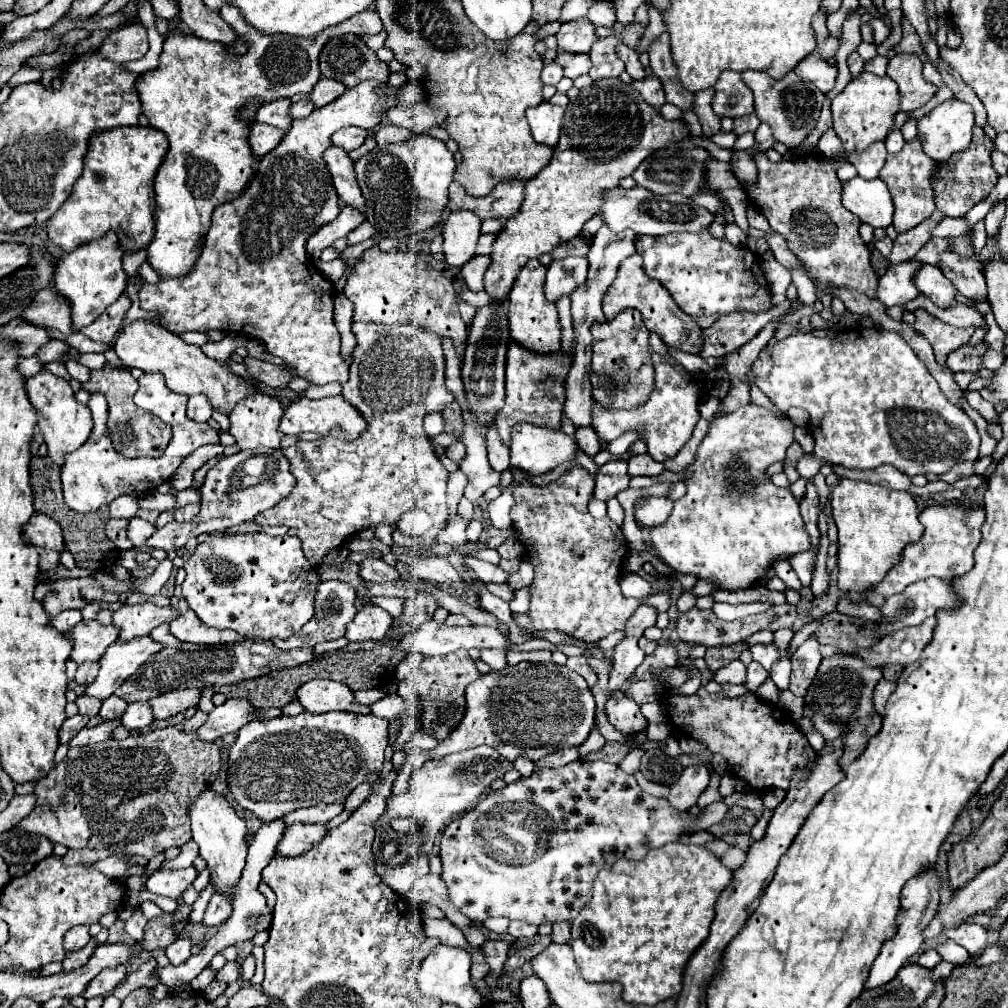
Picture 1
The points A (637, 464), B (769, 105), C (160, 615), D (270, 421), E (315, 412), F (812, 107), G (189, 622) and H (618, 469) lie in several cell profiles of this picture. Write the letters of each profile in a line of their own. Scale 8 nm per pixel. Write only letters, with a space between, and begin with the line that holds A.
A
B F
C
D
E
G
H

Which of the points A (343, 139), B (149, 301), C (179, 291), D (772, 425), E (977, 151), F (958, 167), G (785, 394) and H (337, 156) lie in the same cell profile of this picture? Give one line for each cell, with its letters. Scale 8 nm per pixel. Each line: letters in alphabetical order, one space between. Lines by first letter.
A
B C
D
E F
G
H

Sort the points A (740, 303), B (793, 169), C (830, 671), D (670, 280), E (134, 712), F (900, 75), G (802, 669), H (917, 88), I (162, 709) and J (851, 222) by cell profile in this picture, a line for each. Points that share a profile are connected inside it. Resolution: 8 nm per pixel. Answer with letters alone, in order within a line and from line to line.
A D
B J
C
E
F H
G
I

